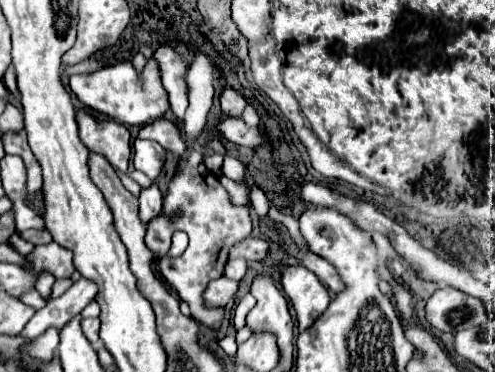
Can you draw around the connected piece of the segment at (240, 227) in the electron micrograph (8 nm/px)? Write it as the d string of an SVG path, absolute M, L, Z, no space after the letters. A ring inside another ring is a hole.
M160 117L152 123L142 126L138 138L139 135L142 139L158 141L166 151L170 151L178 157L184 157L188 153L184 169L176 175L176 179L170 181L168 195L164 197L166 213L172 213L174 209L178 209L180 217L176 217L174 221L170 221L168 217L160 217L158 221L152 221L148 225L146 245L150 245L160 255L158 269L160 269L162 277L166 279L166 283L170 287L174 287L174 291L180 295L180 299L190 305L190 311L192 311L194 319L200 321L204 327L218 331L220 325L222 325L222 319L224 319L224 309L222 307L206 307L204 299L202 299L202 293L204 293L208 281L224 275L224 267L226 267L230 249L236 243L250 237L250 233L252 233L250 207L248 205L236 207L236 205L230 203L228 193L220 185L218 177L204 167L202 153L186 147L182 131L174 121ZM176 229L186 231L190 235L190 245L188 245L188 251L184 251L180 257L172 259L172 257L166 257L166 251L170 249L170 237Z

